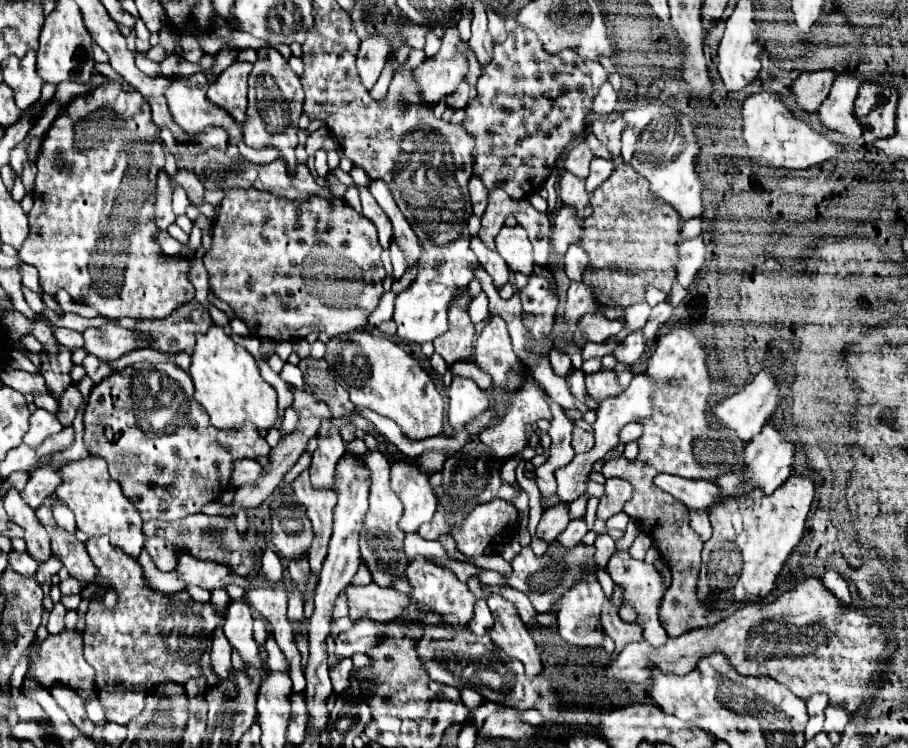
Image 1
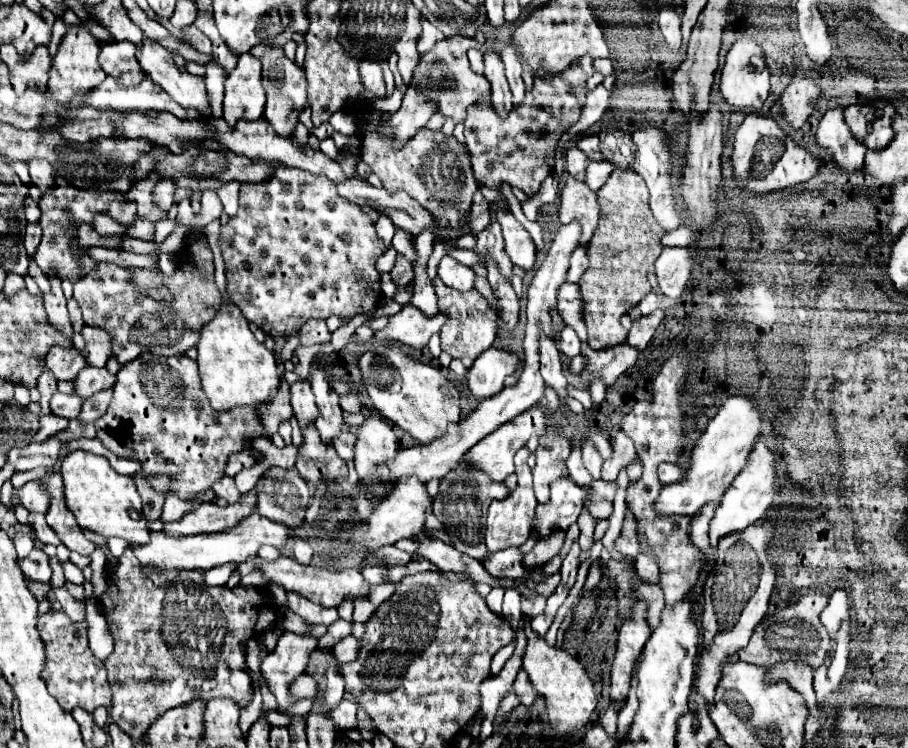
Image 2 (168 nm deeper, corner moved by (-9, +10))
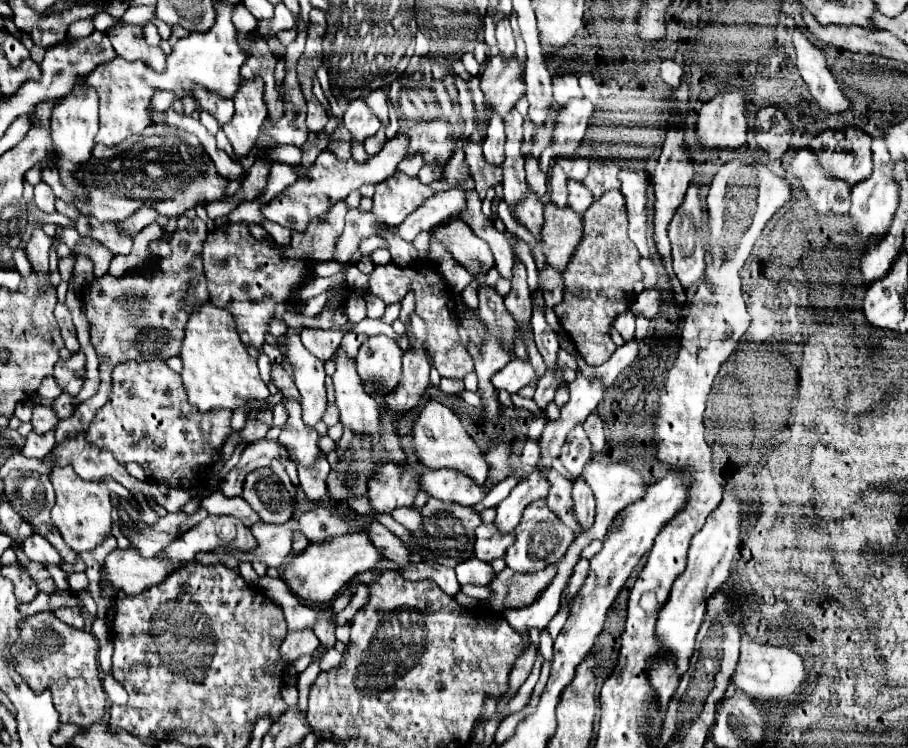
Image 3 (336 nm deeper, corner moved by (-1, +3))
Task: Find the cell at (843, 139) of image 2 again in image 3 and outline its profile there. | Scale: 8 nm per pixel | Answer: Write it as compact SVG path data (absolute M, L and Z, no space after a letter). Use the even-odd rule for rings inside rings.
M811 148L797 150L791 164L791 174L803 182L807 196L817 212L849 212L851 192L847 184L843 184L843 180L827 180L827 176L823 176L823 168L815 164L815 152L811 152Z

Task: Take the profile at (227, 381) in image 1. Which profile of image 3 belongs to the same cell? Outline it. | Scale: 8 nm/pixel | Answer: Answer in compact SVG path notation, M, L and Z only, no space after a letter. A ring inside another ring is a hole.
M205 304L191 314L179 356L183 360L183 386L189 394L189 402L197 406L199 412L209 412L213 408L237 410L253 400L265 400L269 396L255 358L247 354L247 348L235 330L235 320L223 308Z

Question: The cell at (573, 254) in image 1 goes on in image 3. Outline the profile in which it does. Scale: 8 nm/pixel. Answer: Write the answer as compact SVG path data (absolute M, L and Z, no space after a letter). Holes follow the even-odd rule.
M547 268L541 276L539 276L539 284L543 288L543 296L549 308L553 308L555 304L559 304L563 300L563 272L557 268Z

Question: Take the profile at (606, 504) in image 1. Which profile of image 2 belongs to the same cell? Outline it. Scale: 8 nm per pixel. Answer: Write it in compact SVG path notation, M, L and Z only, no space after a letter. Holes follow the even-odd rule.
M593 481L589 483L589 489L585 491L585 509L595 519L607 519L613 513L613 497L617 491L617 483L607 485L605 481Z

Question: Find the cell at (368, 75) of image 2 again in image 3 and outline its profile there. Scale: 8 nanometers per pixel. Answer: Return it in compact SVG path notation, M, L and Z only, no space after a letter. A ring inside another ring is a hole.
M355 98L349 102L349 108L343 116L343 124L349 128L351 136L359 142L363 142L367 136L373 136L381 126L379 118L371 112L365 98Z

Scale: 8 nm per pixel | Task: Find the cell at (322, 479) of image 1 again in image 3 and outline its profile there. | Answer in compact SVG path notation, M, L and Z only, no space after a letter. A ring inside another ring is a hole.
M289 332L287 340L287 358L293 366L293 380L301 392L301 408L303 408L303 422L307 426L315 426L321 422L327 410L325 398L325 370L323 360L315 358L299 340L299 332Z

